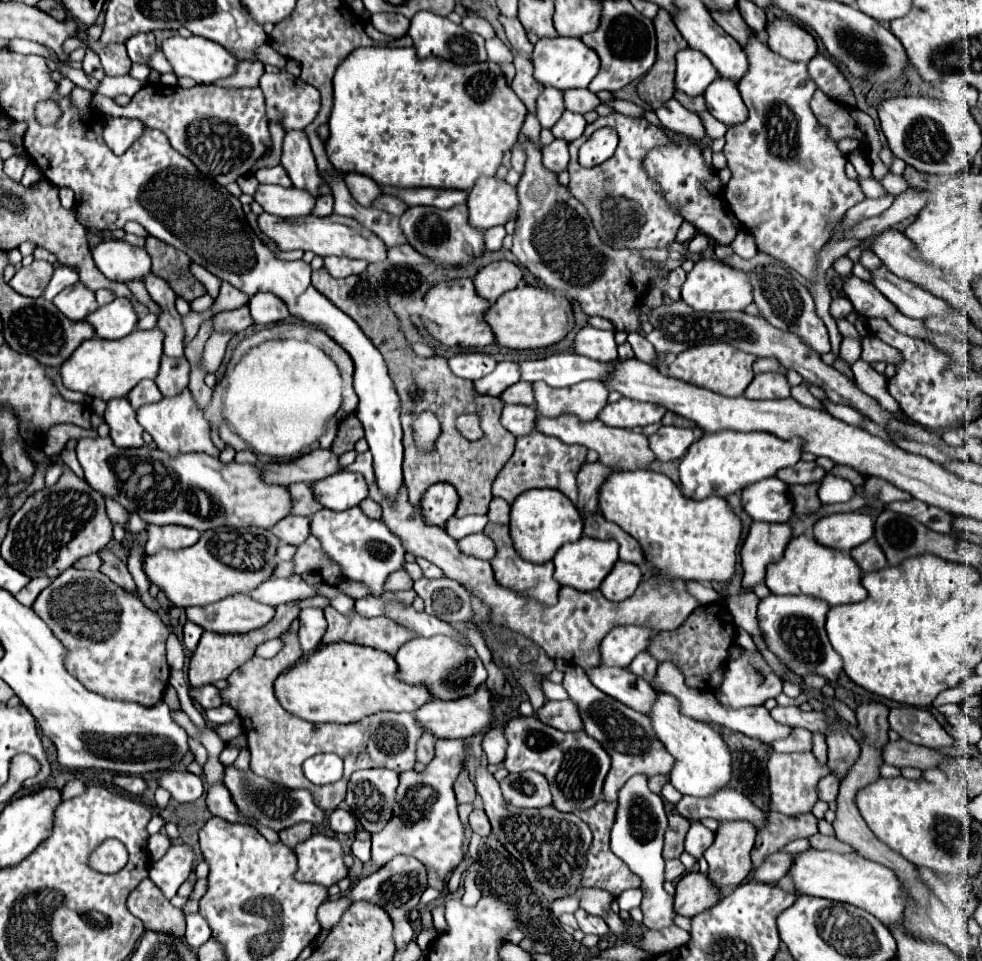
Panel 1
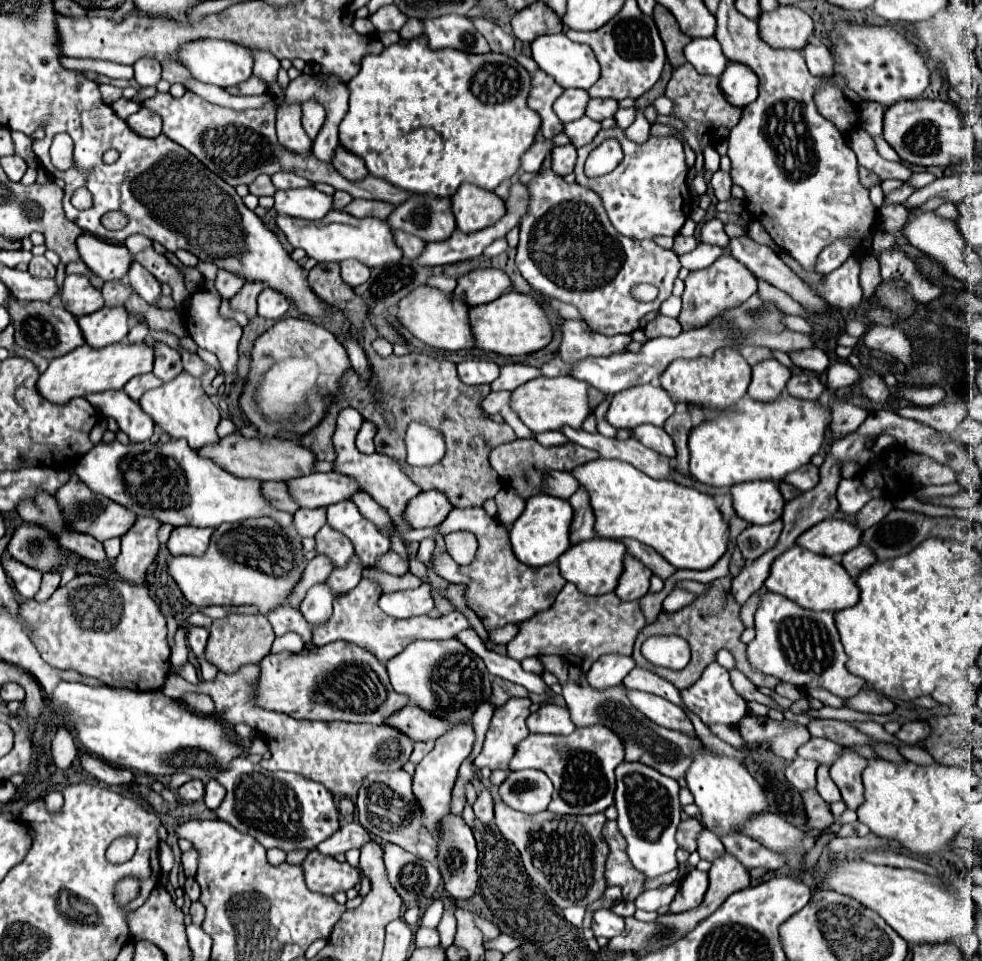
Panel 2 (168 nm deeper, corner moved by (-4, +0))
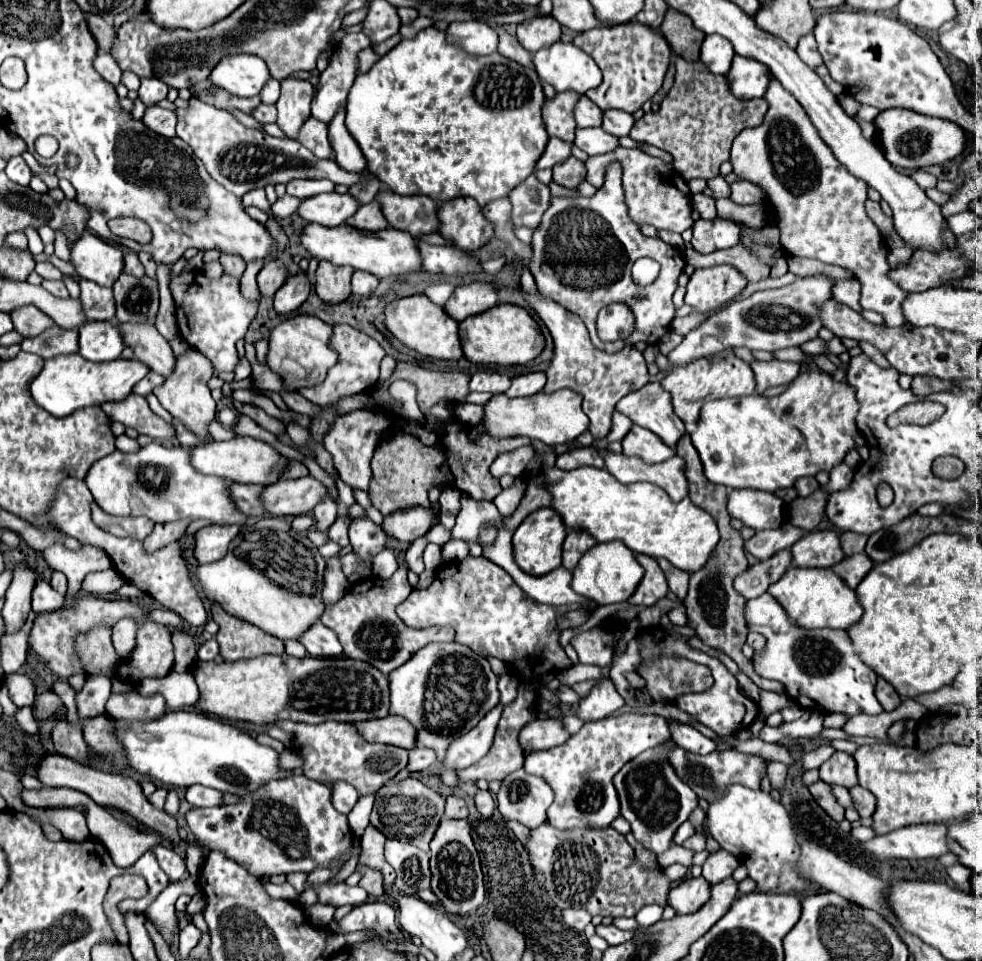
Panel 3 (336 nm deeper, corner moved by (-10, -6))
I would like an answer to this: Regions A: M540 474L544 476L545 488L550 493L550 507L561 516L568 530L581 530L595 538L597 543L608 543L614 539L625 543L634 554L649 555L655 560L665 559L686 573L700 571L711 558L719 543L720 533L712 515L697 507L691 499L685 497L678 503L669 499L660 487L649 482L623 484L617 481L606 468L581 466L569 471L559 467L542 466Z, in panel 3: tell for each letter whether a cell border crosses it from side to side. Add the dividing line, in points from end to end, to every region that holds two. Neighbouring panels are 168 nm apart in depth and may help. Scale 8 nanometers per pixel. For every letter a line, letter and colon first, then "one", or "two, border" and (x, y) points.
A: one

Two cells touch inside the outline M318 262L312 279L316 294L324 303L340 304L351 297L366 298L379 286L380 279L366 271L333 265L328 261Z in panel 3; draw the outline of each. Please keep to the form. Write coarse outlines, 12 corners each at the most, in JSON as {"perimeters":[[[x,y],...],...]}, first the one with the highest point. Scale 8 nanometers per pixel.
{"perimeters":[[[318,261],[318,297],[340,304],[352,297],[353,267]],[[356,270],[351,278],[352,297],[366,298],[380,279]]]}

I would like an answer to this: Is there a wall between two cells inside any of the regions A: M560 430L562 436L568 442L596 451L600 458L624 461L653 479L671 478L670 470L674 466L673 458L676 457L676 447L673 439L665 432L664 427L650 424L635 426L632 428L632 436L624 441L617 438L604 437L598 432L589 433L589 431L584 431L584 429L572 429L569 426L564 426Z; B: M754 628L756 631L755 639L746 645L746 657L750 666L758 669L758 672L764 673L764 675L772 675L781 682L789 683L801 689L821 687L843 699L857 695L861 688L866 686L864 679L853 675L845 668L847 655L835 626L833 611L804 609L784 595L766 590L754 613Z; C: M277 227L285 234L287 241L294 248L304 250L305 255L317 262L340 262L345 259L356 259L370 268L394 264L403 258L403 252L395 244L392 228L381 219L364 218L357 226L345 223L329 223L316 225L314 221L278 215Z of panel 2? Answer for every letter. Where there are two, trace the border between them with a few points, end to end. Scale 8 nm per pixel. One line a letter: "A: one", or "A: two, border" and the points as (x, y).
A: two, border (632, 435), (649, 448), (672, 459)
B: one
C: one

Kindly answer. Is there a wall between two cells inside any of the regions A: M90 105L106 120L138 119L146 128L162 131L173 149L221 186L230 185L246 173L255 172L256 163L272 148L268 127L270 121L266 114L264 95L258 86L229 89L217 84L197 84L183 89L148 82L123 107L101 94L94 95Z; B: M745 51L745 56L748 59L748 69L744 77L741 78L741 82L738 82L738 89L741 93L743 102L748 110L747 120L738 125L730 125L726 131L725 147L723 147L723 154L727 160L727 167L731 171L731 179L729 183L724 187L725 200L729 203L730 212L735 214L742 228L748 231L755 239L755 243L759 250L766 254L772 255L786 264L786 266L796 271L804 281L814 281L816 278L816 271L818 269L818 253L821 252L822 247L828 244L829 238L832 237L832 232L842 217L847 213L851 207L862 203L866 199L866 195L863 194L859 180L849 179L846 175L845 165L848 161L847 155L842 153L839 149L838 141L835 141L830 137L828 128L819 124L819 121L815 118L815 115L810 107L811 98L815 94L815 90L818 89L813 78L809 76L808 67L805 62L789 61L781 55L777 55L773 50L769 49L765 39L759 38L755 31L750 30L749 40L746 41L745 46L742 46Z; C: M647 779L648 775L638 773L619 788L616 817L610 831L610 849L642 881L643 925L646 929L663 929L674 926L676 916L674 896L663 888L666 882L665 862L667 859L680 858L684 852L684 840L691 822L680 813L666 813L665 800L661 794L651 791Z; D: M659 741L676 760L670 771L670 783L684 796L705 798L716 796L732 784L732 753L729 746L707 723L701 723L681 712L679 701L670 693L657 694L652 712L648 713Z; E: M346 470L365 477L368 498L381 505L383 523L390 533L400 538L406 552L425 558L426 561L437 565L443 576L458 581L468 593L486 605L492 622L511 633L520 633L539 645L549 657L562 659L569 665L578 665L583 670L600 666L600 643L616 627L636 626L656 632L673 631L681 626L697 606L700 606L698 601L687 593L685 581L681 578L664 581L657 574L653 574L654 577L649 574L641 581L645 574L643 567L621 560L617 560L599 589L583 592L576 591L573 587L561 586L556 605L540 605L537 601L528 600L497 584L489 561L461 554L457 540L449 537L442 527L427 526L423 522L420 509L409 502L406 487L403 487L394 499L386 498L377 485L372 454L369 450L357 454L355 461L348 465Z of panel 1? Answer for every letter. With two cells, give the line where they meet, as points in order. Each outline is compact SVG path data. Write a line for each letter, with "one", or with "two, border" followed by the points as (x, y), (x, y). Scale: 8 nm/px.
A: one
B: one
C: two, border (667, 813), (667, 826), (663, 835), (663, 846), (661, 849), (662, 857), (665, 860)
D: one
E: two, border (640, 580), (632, 595), (620, 601), (606, 598), (599, 589)

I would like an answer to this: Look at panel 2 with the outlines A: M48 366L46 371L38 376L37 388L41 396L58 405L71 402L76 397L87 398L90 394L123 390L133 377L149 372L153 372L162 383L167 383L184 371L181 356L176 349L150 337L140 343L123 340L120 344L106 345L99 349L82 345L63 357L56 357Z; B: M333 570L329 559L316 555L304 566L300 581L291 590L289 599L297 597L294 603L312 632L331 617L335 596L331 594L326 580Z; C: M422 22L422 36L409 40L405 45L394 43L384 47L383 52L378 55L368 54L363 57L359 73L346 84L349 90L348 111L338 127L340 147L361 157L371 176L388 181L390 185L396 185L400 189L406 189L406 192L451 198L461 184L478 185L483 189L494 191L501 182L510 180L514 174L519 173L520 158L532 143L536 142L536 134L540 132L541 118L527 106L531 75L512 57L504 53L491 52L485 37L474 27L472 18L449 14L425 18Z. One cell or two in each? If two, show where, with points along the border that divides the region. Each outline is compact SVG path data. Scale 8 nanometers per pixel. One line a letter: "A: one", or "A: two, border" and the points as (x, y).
A: two, border (145, 342), (150, 343), (154, 349), (153, 371)
B: two, border (325, 582), (315, 584), (305, 594), (298, 606)
C: two, border (423, 35), (426, 44), (432, 49), (450, 47), (464, 52), (490, 52)

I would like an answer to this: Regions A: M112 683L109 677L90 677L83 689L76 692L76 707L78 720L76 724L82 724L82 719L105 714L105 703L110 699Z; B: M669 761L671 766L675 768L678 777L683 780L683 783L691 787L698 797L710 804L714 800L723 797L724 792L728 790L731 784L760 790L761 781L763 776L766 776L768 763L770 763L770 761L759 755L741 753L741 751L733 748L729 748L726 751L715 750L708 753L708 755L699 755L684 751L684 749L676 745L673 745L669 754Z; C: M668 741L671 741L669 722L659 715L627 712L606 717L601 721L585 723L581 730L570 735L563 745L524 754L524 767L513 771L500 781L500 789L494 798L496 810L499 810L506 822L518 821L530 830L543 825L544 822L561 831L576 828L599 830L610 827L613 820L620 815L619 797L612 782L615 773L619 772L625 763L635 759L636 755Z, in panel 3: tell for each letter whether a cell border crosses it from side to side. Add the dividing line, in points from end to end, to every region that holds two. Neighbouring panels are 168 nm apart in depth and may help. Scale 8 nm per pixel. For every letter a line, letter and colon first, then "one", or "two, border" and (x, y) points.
A: one
B: one
C: two, border (522, 768), (530, 774), (539, 776), (552, 790), (553, 799), (546, 810), (546, 821)

